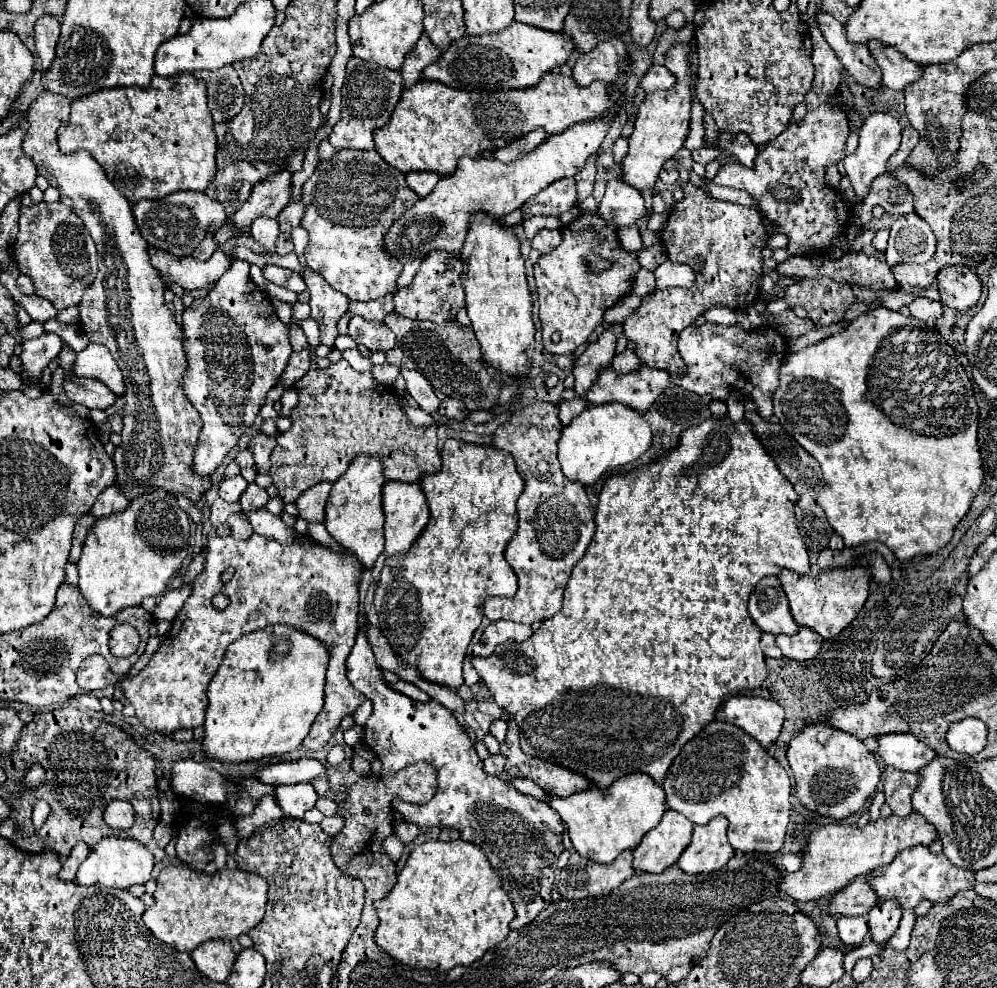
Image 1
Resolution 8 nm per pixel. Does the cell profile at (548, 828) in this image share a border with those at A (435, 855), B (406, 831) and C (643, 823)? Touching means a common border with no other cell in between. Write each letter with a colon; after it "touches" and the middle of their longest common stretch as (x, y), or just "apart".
A: touches (496, 874)
B: touches (411, 822)
C: touches (558, 815)

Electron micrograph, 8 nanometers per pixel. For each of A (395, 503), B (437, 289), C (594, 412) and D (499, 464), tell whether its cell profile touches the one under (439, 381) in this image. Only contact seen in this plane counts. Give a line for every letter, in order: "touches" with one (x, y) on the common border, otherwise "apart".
A: apart
B: touches (422, 320)
C: apart
D: apart

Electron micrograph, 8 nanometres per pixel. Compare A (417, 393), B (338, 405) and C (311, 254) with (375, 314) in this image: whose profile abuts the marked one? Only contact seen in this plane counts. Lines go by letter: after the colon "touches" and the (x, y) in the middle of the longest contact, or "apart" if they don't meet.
A: apart
B: apart
C: touches (371, 300)

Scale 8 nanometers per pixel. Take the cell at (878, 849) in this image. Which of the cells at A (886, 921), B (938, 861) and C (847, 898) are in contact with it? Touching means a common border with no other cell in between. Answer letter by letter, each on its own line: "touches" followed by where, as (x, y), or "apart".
A: apart
B: touches (897, 854)
C: touches (848, 883)

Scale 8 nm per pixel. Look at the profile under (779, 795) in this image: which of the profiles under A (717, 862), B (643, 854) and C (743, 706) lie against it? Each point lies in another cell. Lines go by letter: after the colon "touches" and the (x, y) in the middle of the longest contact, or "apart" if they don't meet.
A: touches (727, 829)
B: touches (682, 814)
C: touches (747, 732)

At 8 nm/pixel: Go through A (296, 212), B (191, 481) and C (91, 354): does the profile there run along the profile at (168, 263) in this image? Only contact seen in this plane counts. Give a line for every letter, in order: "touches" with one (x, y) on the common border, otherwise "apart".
A: apart
B: touches (155, 267)
C: apart

